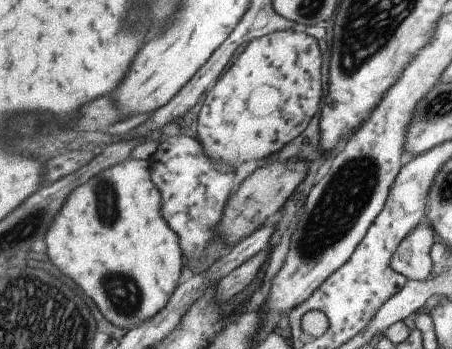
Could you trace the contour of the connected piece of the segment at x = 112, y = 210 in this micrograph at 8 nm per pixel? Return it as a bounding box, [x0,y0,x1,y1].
[45,157,184,329]

